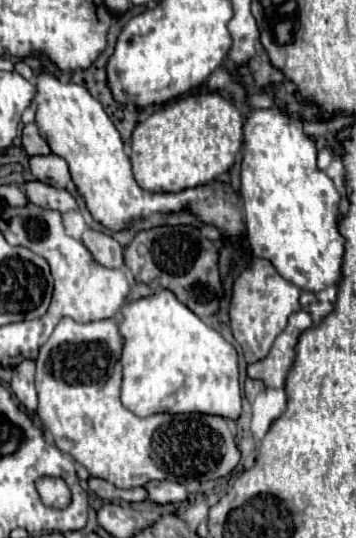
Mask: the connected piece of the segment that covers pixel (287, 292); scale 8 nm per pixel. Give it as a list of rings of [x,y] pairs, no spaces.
[[[254,259],[252,267],[244,269],[242,275],[234,281],[232,289],[232,307],[230,323],[234,339],[240,343],[248,363],[260,361],[270,351],[274,339],[284,331],[288,317],[294,311],[300,311],[300,289],[290,281],[282,279],[278,271],[266,259]]]

